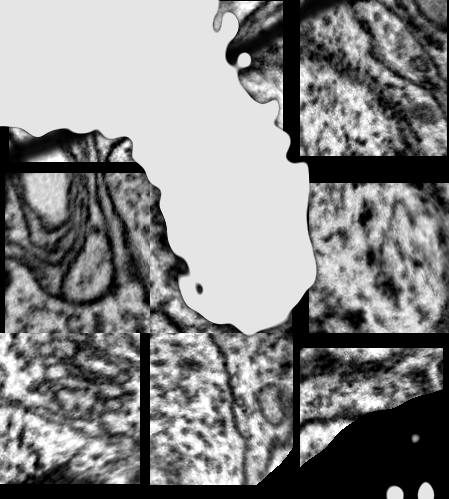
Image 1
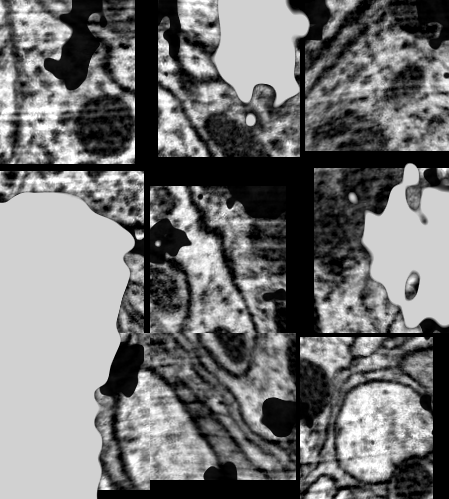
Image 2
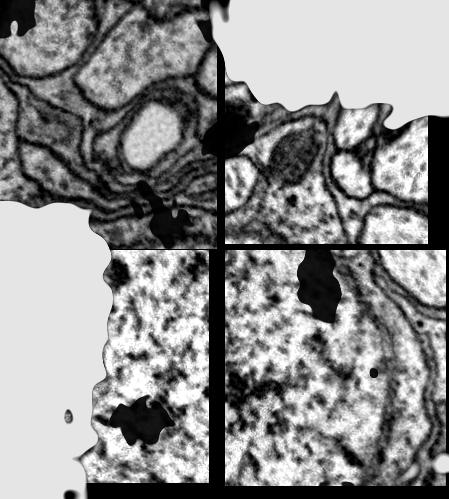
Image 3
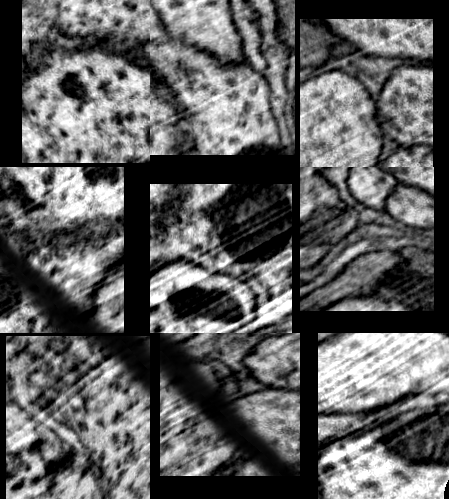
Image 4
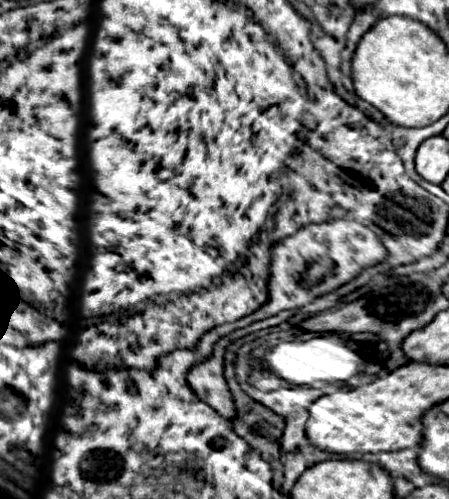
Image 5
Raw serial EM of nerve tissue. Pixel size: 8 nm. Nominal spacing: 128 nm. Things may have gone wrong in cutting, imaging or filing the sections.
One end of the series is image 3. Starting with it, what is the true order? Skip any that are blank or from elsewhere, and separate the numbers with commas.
3, 5, 1, 4, 2

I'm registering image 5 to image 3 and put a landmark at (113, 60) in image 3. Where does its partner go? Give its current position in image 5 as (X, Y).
(376, 426)

